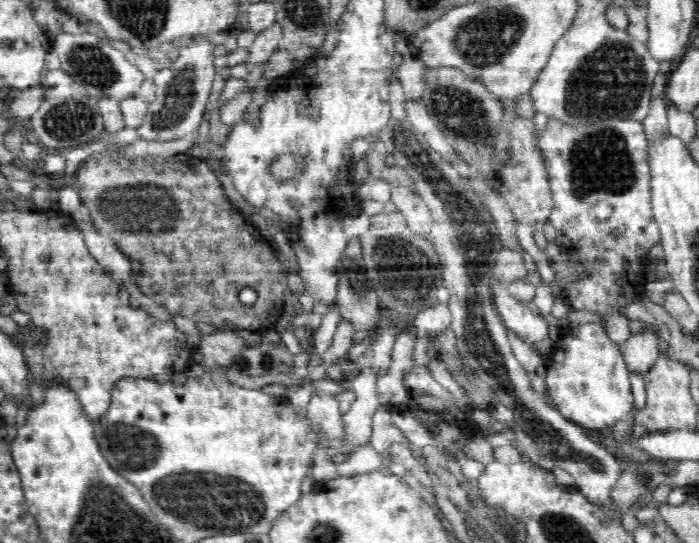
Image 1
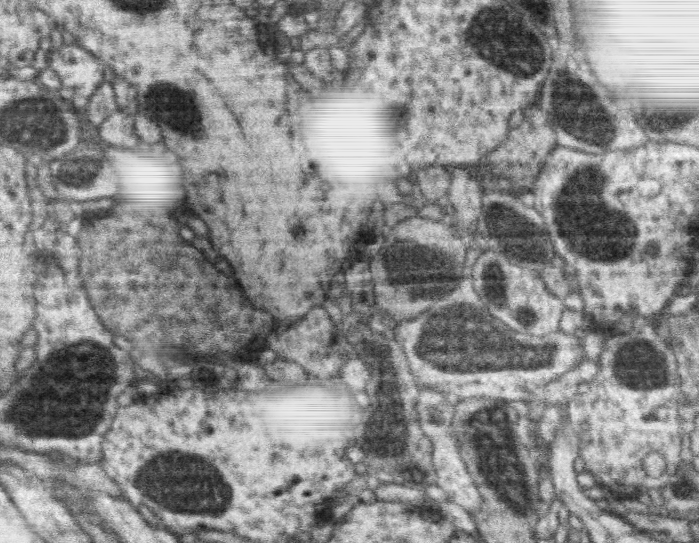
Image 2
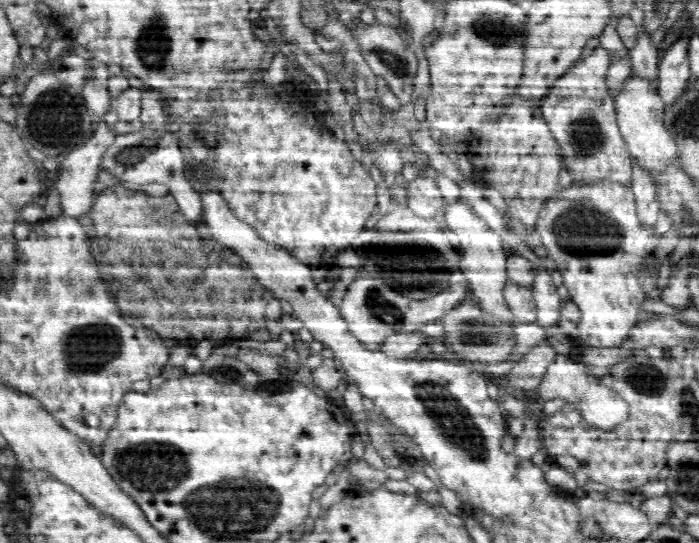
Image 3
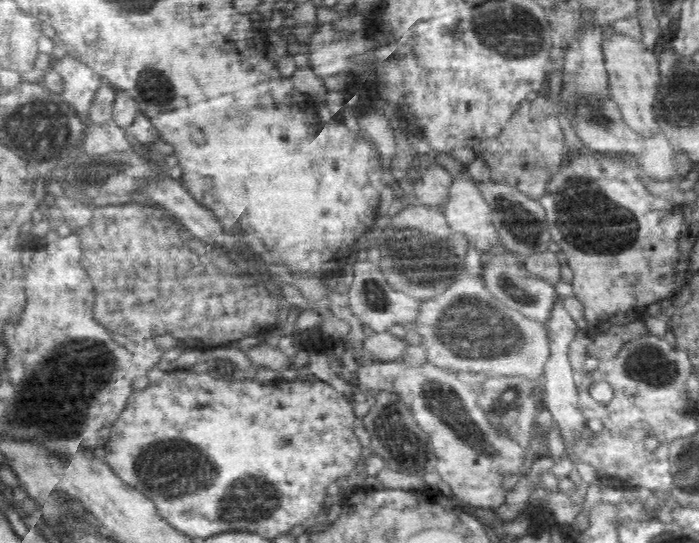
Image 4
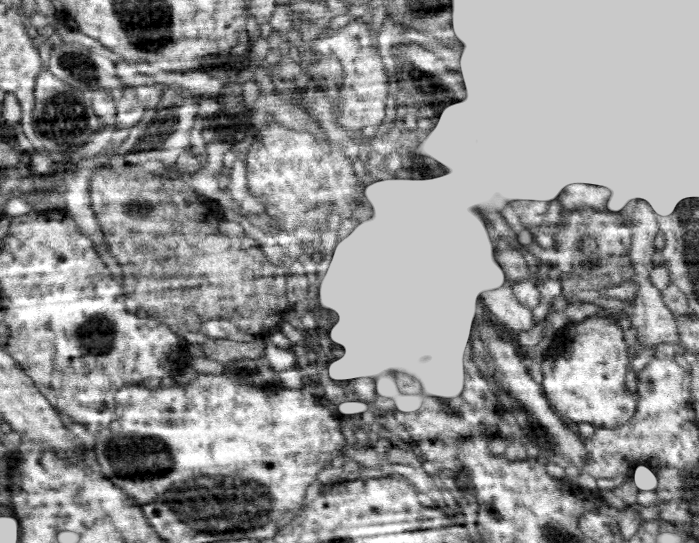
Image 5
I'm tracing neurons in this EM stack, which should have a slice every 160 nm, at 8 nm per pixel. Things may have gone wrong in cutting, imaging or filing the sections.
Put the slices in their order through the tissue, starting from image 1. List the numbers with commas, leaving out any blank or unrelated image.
1, 5, 3, 4, 2

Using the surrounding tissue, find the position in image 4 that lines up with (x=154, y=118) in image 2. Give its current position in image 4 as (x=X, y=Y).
(x=148, y=126)

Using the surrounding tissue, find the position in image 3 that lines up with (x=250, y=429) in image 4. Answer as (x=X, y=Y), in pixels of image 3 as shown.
(x=244, y=437)

